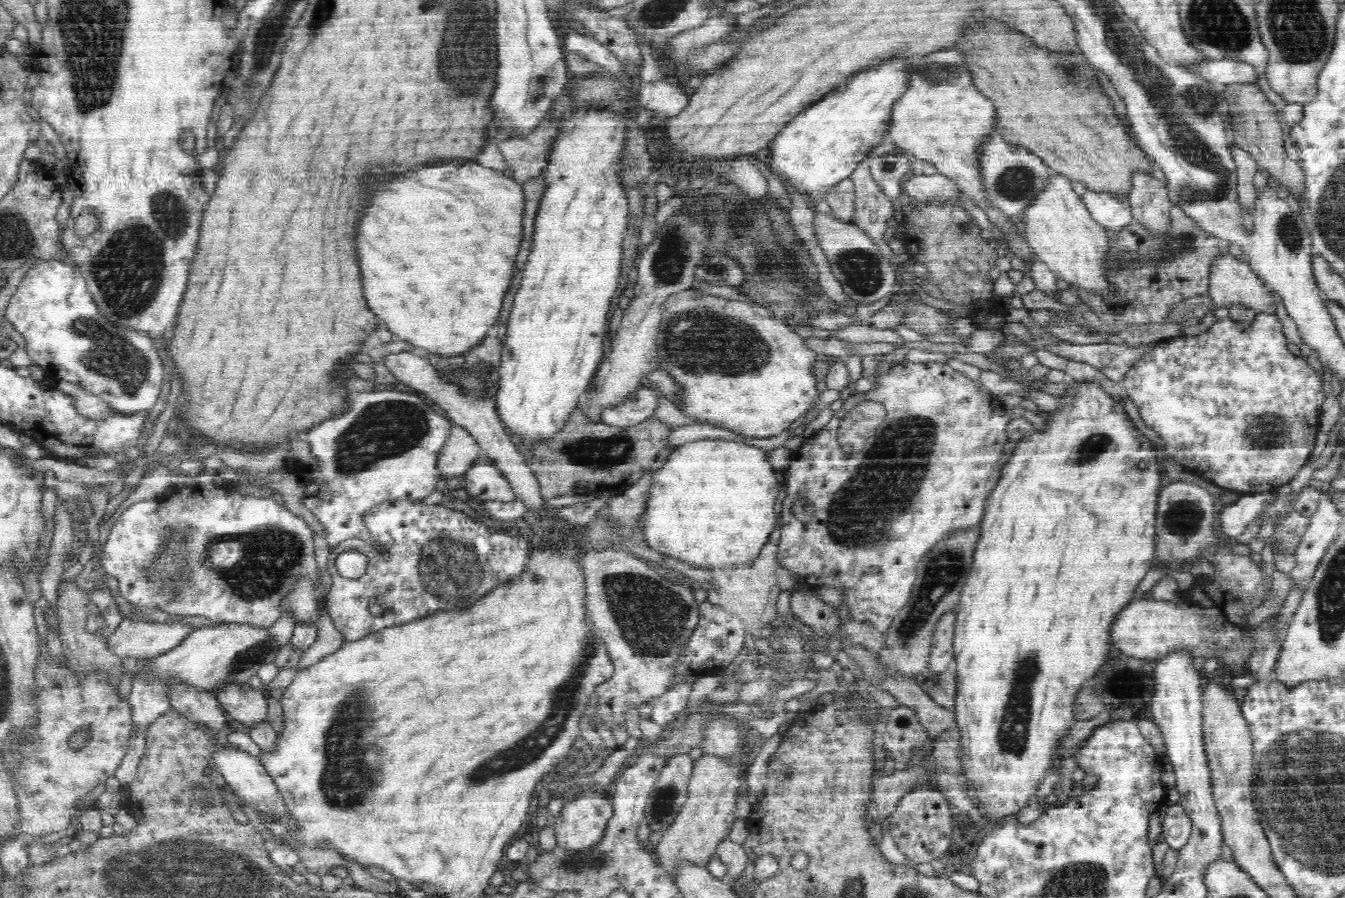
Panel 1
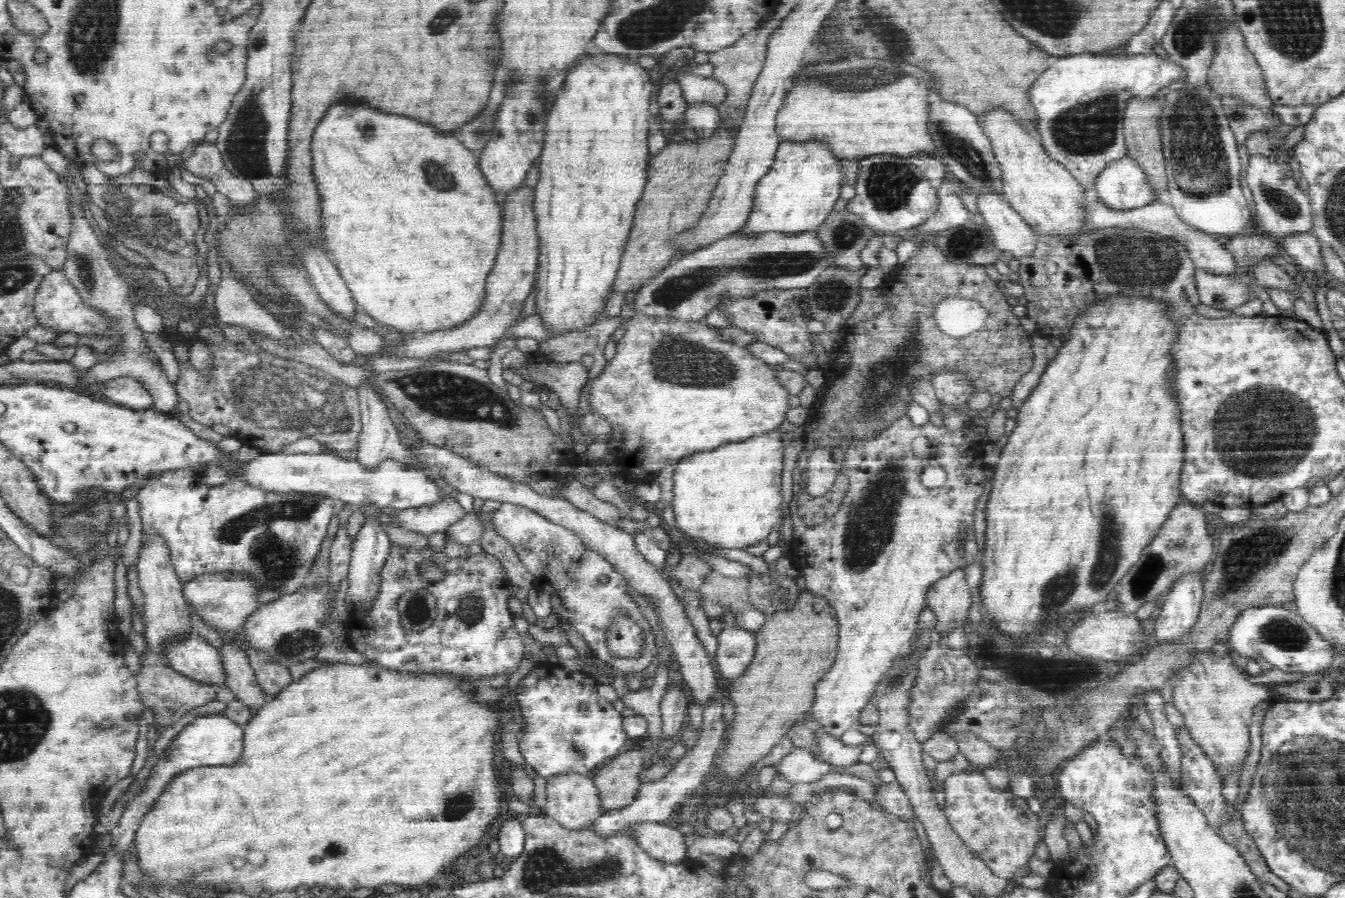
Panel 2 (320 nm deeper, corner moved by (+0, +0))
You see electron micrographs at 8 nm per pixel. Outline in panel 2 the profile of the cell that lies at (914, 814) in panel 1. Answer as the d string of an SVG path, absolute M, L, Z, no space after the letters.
M899 782L882 783L876 787L876 803L880 805L886 813L892 813L899 819L906 819L913 824L915 816L910 800Z

